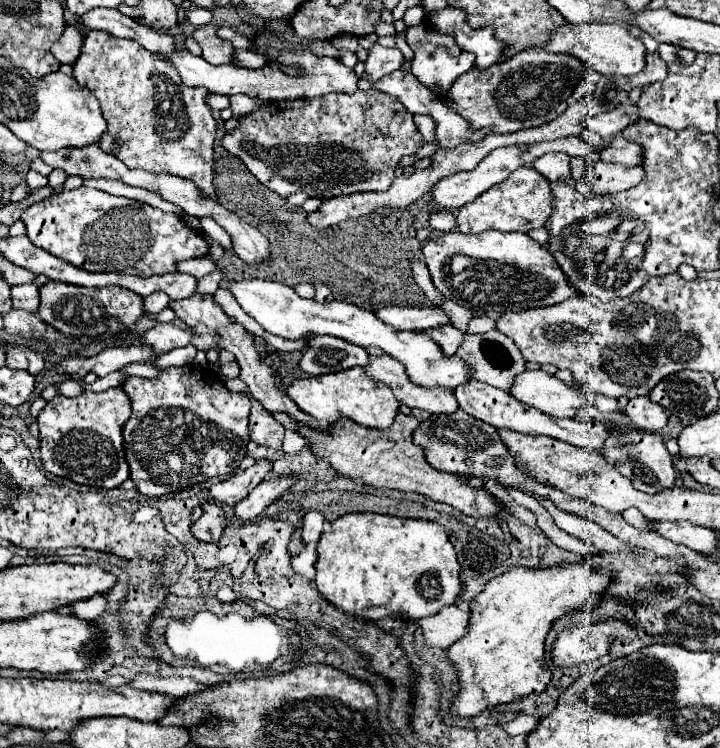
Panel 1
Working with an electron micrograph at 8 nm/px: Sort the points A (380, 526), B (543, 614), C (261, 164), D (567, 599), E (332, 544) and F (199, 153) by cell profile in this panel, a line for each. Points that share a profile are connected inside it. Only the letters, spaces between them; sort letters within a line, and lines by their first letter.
A E
B D
C
F

